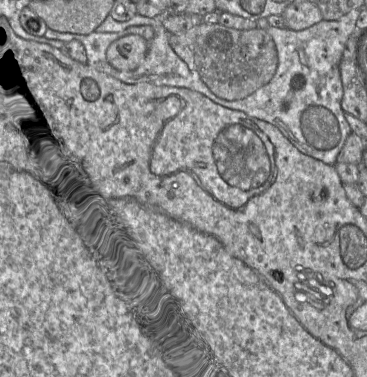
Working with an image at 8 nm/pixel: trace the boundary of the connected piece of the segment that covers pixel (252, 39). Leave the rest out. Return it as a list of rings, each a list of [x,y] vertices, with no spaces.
[[[202,22],[186,32],[171,34],[169,43],[178,57],[198,72],[204,84],[226,100],[239,100],[254,93],[271,81],[278,66],[275,43],[268,32],[259,27],[239,30]]]

